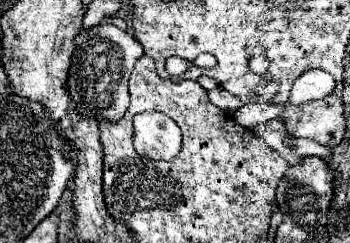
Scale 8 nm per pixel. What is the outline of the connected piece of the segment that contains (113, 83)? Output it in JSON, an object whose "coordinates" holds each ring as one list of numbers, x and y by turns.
{"coordinates":[[109,23,95,25,77,33,75,51,71,57,71,69,67,77,67,91,71,101,77,103,77,111,95,121,121,121,129,107,127,81,135,67,135,61,143,55,143,47,135,39]]}

